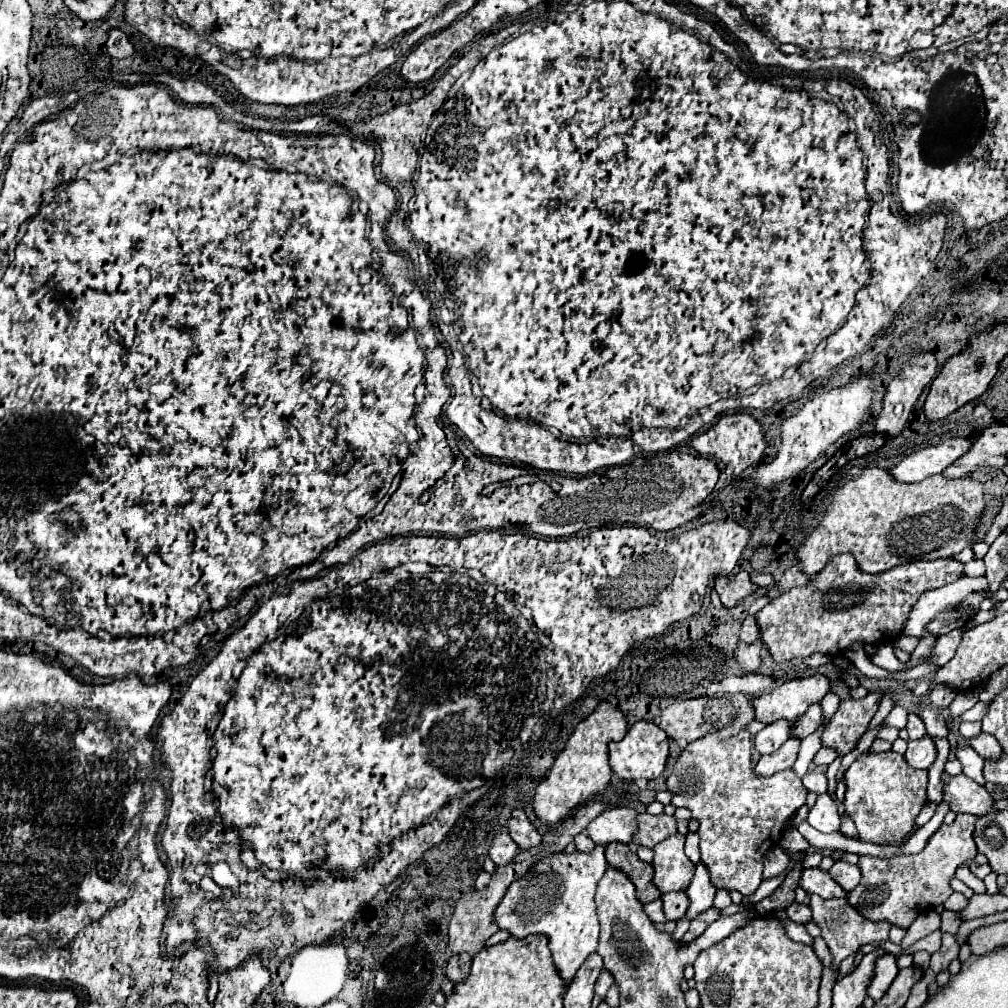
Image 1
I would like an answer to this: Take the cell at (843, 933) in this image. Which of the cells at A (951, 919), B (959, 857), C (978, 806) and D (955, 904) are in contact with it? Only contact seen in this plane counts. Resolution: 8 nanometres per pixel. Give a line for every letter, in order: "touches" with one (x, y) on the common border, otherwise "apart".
A: apart
B: touches (864, 916)
C: apart
D: apart

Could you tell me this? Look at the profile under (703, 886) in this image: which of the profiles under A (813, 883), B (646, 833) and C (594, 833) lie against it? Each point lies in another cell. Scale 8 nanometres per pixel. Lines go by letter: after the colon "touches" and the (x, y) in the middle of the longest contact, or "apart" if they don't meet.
A: apart
B: apart
C: apart

